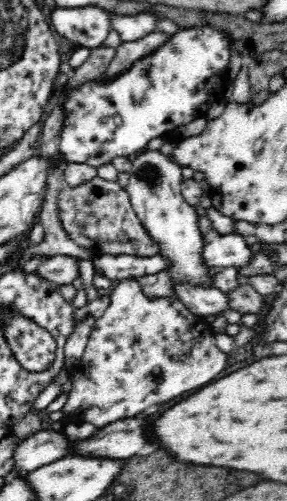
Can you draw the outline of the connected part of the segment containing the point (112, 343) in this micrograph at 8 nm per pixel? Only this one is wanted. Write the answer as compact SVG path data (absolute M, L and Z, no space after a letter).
M136 277L123 278L110 289L109 293L110 303L104 314L95 321L95 326L90 332L86 348L83 356L78 360L79 365L75 371L71 373L72 388L68 392L69 400L65 403L62 411L65 415L76 415L77 420L89 422L96 428L106 427L108 424L114 423L115 420L130 419L131 417L142 413L150 406L155 404L171 404L169 400L173 400L173 396L183 396L189 390L195 390L203 384L209 384L225 366L227 366L228 354L222 352L219 348L215 348L215 336L213 336L213 327L206 318L200 315L193 314L184 302L175 300L169 297L165 298L149 298L145 296L141 284Z

